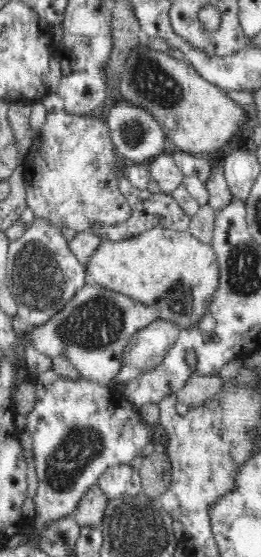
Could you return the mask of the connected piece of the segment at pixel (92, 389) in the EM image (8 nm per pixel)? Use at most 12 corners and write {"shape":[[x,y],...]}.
{"shape":[[28,374],[36,540],[150,442],[114,387]]}

